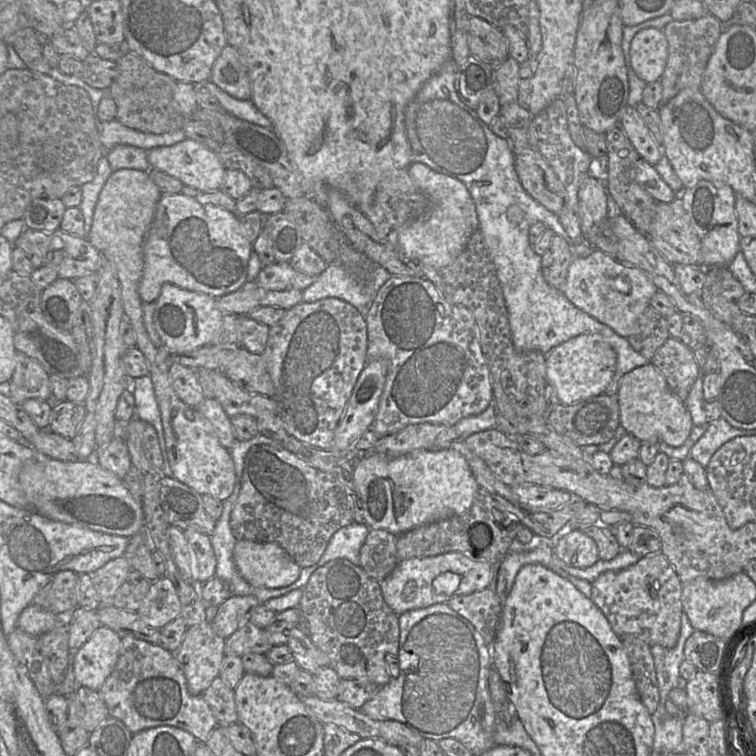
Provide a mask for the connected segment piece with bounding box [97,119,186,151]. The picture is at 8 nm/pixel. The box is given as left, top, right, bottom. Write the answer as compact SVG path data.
M115 119L98 120L97 130L103 146L108 151L117 145L131 145L149 151L155 147L171 146L186 139L181 129L163 134L145 133L124 126Z

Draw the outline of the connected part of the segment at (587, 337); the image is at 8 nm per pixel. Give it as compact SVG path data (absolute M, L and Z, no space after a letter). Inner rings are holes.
M581 334L557 345L546 354L547 381L561 403L572 405L606 393L616 364L617 354L605 338L599 334Z

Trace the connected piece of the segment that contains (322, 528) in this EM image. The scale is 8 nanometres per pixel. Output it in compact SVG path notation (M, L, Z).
M280 444L253 446L244 459L241 488L230 514L230 527L237 541L277 543L297 565L309 567L320 560L332 536L353 523L357 494L352 491L352 495L347 493L336 475L312 467Z

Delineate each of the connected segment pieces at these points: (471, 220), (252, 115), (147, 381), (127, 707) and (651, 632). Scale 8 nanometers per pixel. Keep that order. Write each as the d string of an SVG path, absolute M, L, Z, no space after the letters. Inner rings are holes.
M416 162L407 168L407 172L414 184L428 197L430 205L414 222L397 232L397 245L406 257L424 267L445 267L460 255L478 230L475 203L465 184L456 178Z
M210 80L194 85L195 87L205 87L214 97L217 98L224 110L233 116L265 128L273 128L270 119L255 106L251 99L236 99L220 89Z
M148 375L130 380L128 390L133 393L135 398L135 416L155 427L164 453L164 434L161 414L151 377Z
M131 636L121 637L117 663L98 693L107 705L110 716L120 720L133 734L153 727L173 726L205 743L218 726L202 696L190 692L174 653Z
M662 554L646 555L633 565L619 570L610 570L602 573L592 582L592 593L590 599L606 616L612 630L618 635L633 634L644 639L650 645L661 645L672 648L676 645L683 614L681 595L683 583L676 571Z

